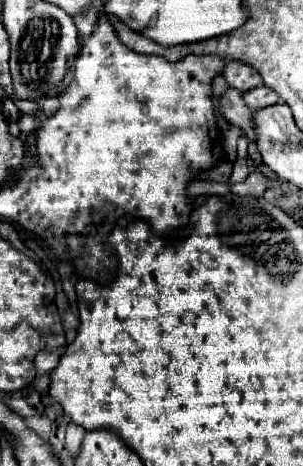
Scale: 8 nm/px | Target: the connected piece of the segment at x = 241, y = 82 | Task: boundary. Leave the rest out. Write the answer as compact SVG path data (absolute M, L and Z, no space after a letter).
M228 61L224 65L224 71L222 71L226 83L238 91L248 91L248 89L254 89L262 83L262 77L256 69L252 69L250 65L244 65L242 61Z

